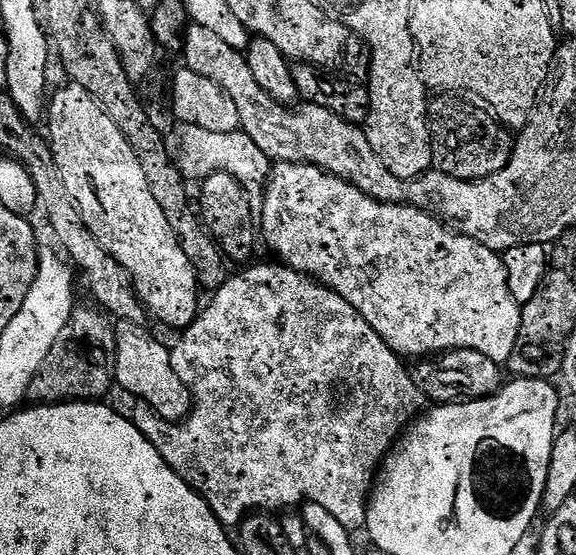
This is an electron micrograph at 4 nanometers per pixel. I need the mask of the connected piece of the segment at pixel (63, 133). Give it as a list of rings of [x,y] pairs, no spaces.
[[[75,83],[57,88],[51,94],[46,117],[52,120],[46,133],[62,183],[74,195],[86,227],[126,267],[149,314],[176,331],[185,330],[202,309],[196,272],[190,267],[190,259],[186,259],[186,251],[182,251],[174,231],[170,231],[162,207],[150,195],[146,174],[138,163],[138,155],[126,143],[126,135],[118,131],[114,119],[106,115],[94,95]]]

